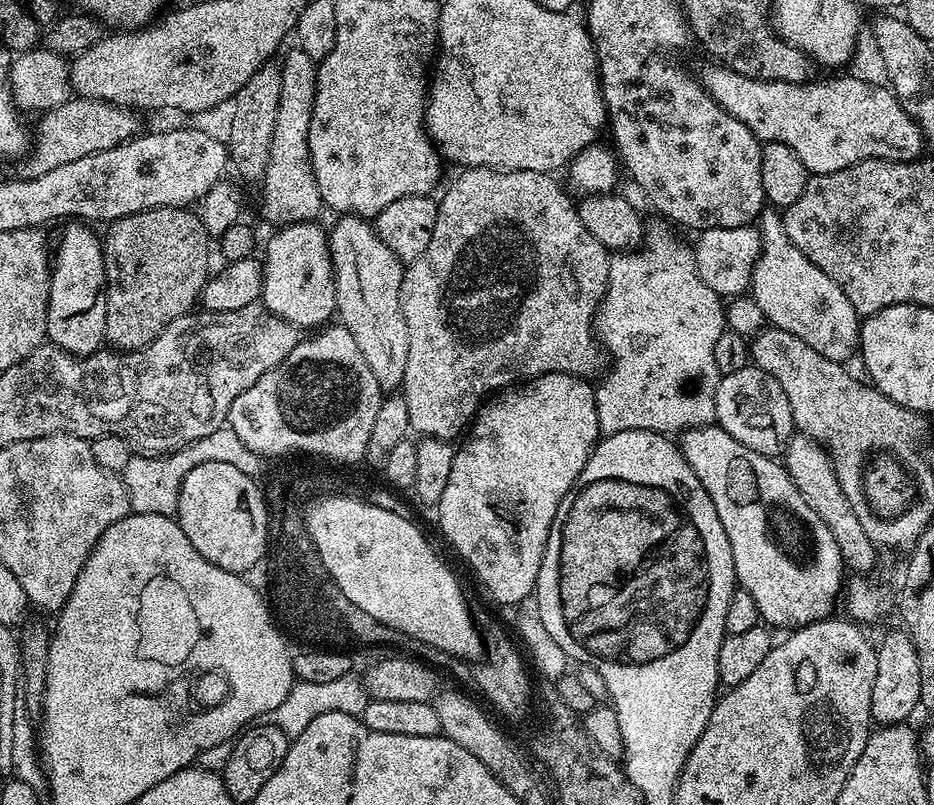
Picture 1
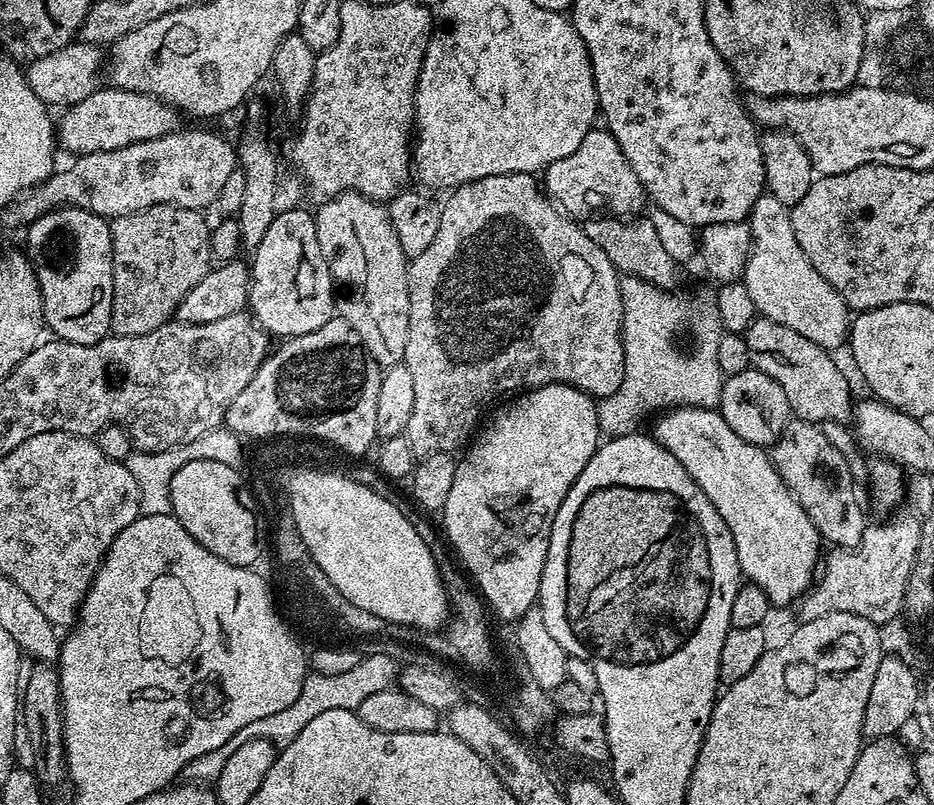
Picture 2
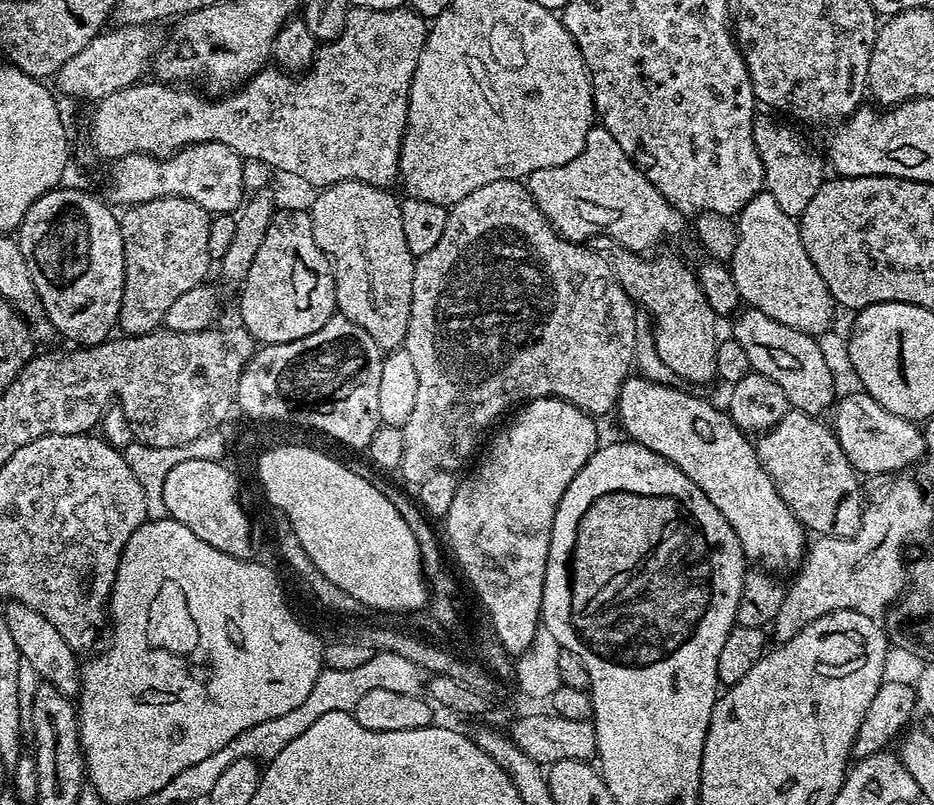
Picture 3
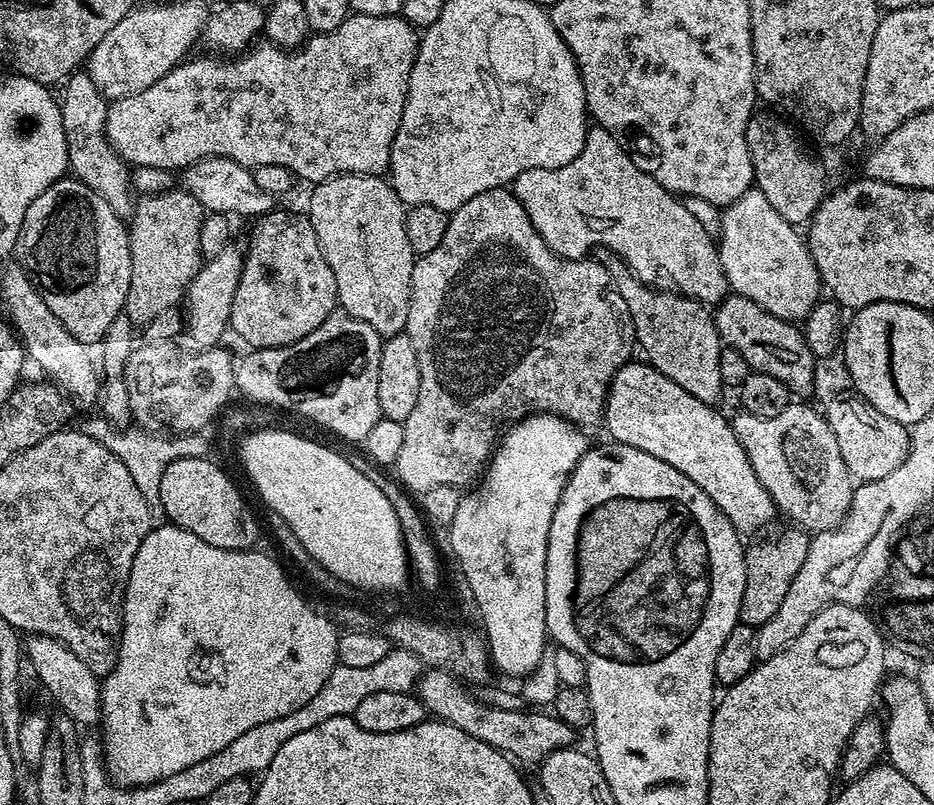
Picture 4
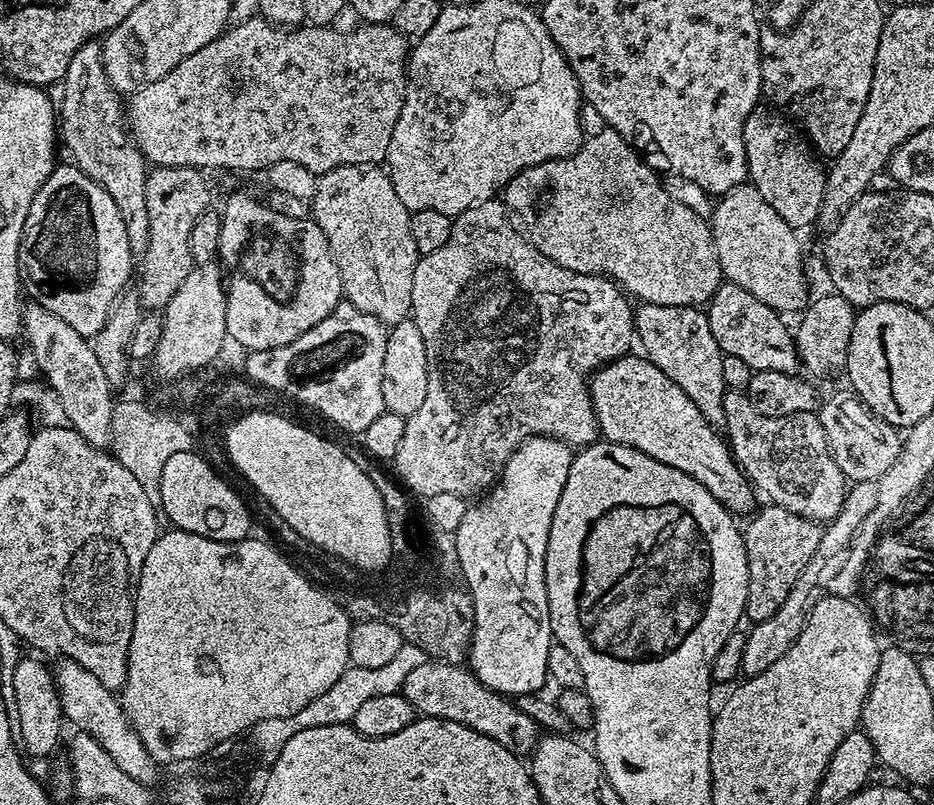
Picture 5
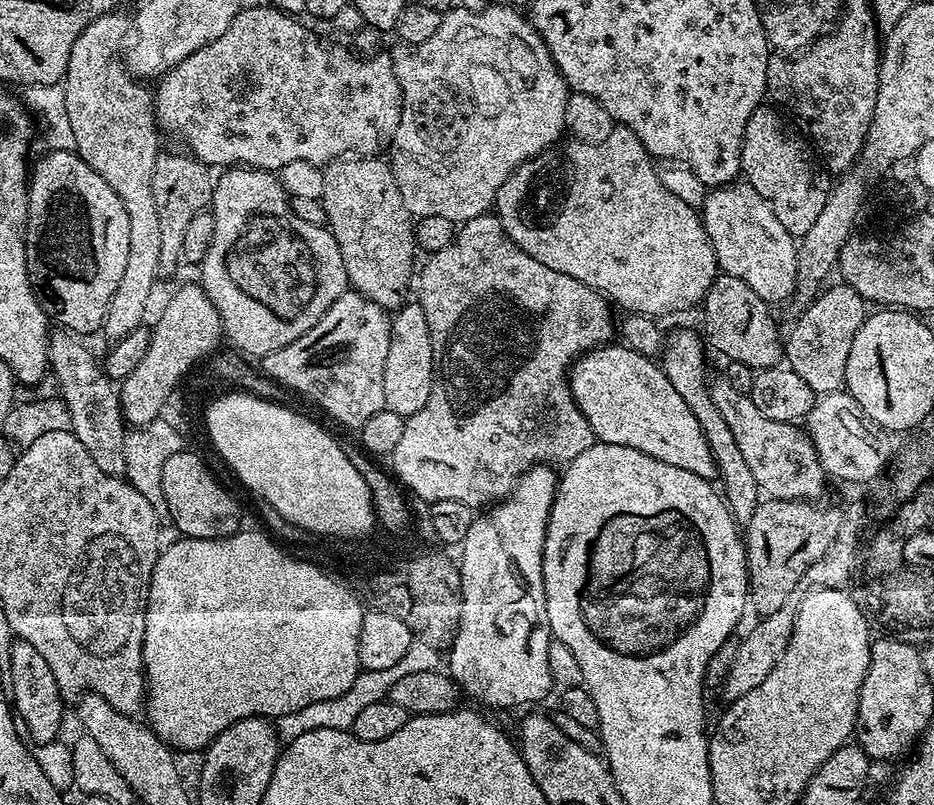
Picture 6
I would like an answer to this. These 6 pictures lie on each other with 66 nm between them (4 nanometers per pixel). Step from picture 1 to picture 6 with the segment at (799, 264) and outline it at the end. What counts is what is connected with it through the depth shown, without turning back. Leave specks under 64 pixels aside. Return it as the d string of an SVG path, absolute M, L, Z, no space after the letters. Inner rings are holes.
M733 182L722 188L711 189L704 197L702 209L704 229L710 238L710 246L714 246L716 263L719 271L726 276L742 278L758 298L767 300L769 305L776 306L779 300L787 301L796 289L796 245L797 241L788 233L786 226L774 218L774 210L751 188L747 182Z

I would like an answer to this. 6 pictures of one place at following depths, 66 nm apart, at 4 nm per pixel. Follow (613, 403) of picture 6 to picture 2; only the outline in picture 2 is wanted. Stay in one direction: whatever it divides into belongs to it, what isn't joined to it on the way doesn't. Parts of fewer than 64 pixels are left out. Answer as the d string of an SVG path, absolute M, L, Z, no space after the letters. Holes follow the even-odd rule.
M674 408L665 411L663 414L657 415L655 420L656 432L654 431L654 439L656 439L666 450L670 450L670 454L674 454L674 458L678 458L678 462L682 462L686 474L690 474L690 478L694 478L694 482L698 482L702 494L706 494L706 498L710 498L710 502L714 502L714 510L718 510L718 514L722 514L722 522L726 522L730 534L734 538L734 546L738 550L738 562L740 563L741 577L743 577L745 581L759 586L766 594L769 605L795 605L800 597L803 596L814 583L814 577L818 572L818 565L822 560L822 551L820 552L822 541L820 539L820 531L814 526L814 522L810 522L806 510L802 510L802 506L793 498L791 490L786 486L786 482L782 482L778 470L772 465L771 455L769 455L765 449L759 448L757 444L751 444L742 438L738 438L738 434L734 434L734 430L730 430L726 418L721 416L719 411L711 408Z

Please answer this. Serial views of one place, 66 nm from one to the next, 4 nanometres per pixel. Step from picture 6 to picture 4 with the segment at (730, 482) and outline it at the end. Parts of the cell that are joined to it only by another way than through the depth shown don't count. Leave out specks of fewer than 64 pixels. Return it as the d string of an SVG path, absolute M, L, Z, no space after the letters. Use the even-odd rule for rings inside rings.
M607 250L601 253L598 259L612 275L612 287L618 294L622 294L626 310L630 310L636 343L639 351L644 351L643 359L662 374L666 374L670 382L678 382L678 386L682 386L686 394L694 394L694 398L715 405L725 385L718 370L722 345L716 329L716 317L710 311L709 305L701 304L689 296L681 296L675 290L659 292L659 287L641 282L629 270L627 262L621 256L615 256Z

